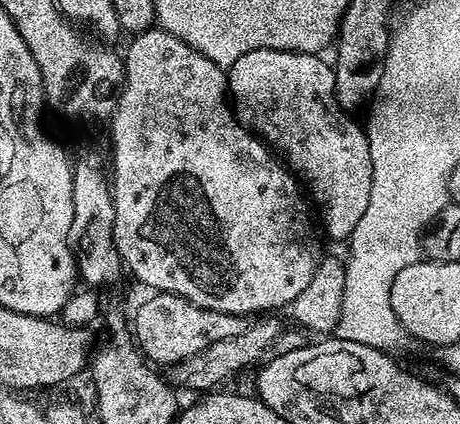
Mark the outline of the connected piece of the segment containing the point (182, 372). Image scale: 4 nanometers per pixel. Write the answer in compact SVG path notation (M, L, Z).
M260 316L257 320L254 320L257 321L254 325L252 322L246 326L243 335L235 335L231 339L219 339L219 343L211 343L211 347L207 347L195 355L183 359L179 364L172 366L172 368L168 370L168 380L172 382L178 390L201 389L200 391L213 391L218 387L224 386L221 384L223 384L228 377L235 376L240 369L245 368L247 365L254 364L253 366L256 366L258 362L270 352L268 349L280 339L281 321L277 317L280 316Z

